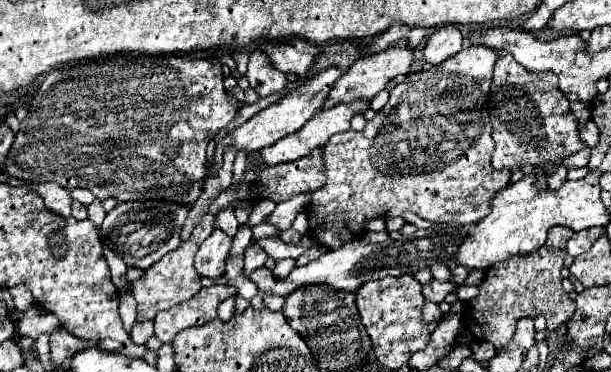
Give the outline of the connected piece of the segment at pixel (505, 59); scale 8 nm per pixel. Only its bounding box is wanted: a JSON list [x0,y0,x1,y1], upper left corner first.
[488,53,586,169]

